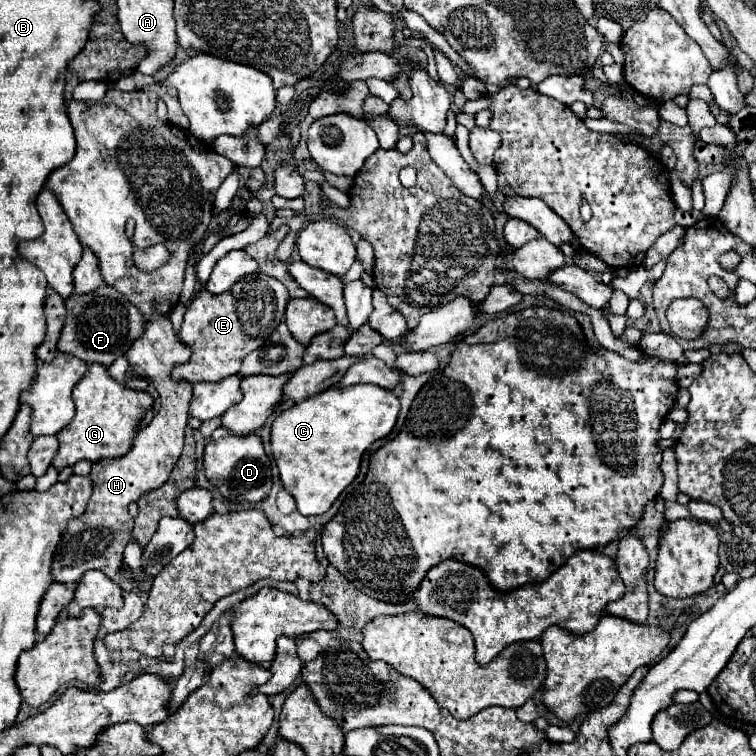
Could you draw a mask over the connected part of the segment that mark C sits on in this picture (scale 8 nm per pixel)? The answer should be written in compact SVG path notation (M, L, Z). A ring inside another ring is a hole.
M357 384L329 388L319 396L295 404L277 416L271 428L271 450L281 474L285 490L295 498L303 516L325 514L337 496L359 474L361 458L367 448L391 434L401 404L399 398L385 388L373 384Z

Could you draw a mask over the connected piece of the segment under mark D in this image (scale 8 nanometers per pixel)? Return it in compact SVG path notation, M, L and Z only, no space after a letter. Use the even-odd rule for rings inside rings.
M217 428L207 440L203 466L209 482L229 500L229 502L259 502L271 490L271 462L265 454L263 440L257 434L233 434L227 428Z

